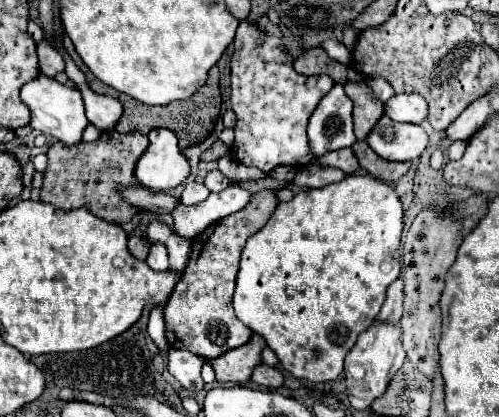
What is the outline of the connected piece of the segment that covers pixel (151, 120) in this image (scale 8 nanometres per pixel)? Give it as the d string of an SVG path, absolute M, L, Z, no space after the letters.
M217 67L211 69L207 83L205 83L197 93L193 93L189 99L175 101L175 103L169 103L169 105L165 105L165 107L145 105L145 103L141 103L141 101L135 101L135 99L127 97L125 93L119 93L119 91L111 89L109 85L105 85L105 91L95 91L95 93L111 95L111 97L115 97L115 99L119 99L119 101L123 103L125 115L121 115L119 123L115 125L115 129L117 129L119 133L129 133L131 129L139 129L143 135L147 135L151 129L167 127L169 131L173 131L173 133L179 137L179 147L181 147L181 149L205 141L205 139L211 135L211 131L213 131L213 127L215 127L215 121L217 121L217 117L219 117L219 111L221 111L219 69L217 69Z

